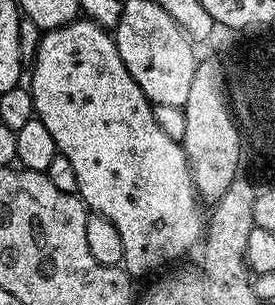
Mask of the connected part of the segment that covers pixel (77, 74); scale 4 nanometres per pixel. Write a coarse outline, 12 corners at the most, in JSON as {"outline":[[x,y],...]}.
{"outline":[[78,17],[42,34],[34,116],[130,276],[207,230],[189,158]]}

